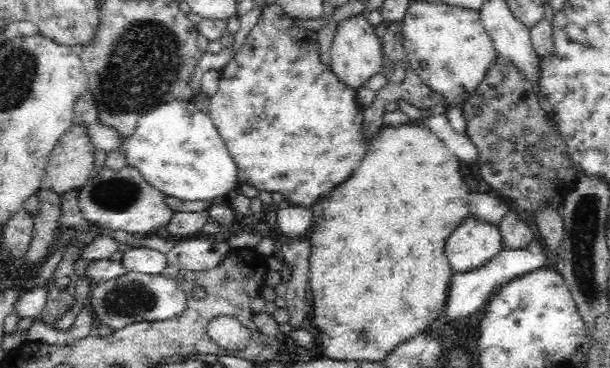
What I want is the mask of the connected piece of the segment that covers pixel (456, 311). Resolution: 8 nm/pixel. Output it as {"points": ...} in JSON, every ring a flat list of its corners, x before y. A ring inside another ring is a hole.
{"points":[[535,237,525,248,503,249,477,270,466,273,453,273,448,286,445,310,443,311,446,323,450,325,450,323,456,323,456,321,460,321,460,319,464,319,468,315,474,315,496,293,498,287,529,271,546,267,547,260,548,251,540,240]]}

